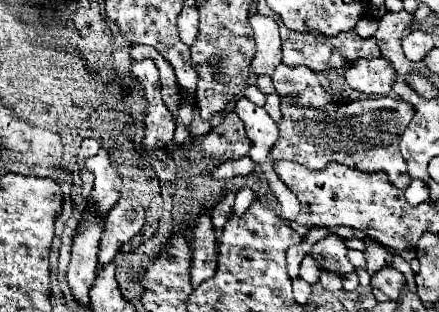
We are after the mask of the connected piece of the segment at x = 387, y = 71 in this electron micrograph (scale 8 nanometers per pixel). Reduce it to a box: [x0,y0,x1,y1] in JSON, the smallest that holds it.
[344,57,394,95]

